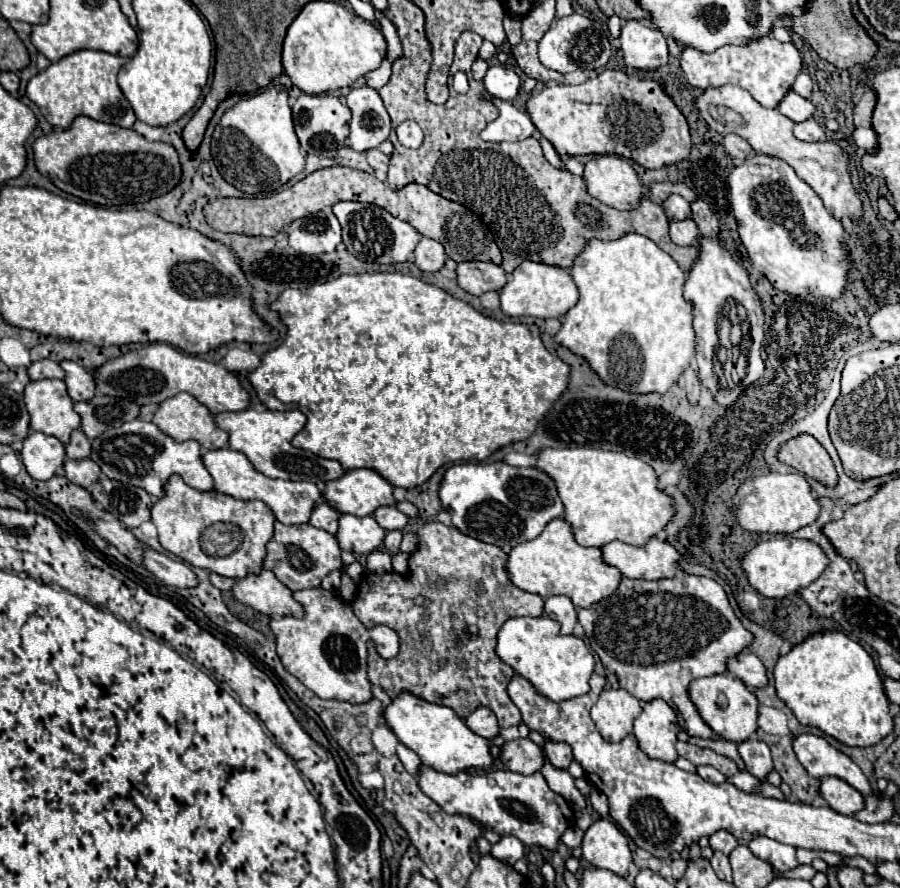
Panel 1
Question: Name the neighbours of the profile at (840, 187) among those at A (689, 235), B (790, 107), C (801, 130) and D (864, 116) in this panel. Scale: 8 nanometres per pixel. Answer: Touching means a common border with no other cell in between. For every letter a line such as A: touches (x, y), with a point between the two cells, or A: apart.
A: apart
B: touches (784, 115)
C: touches (804, 141)
D: apart

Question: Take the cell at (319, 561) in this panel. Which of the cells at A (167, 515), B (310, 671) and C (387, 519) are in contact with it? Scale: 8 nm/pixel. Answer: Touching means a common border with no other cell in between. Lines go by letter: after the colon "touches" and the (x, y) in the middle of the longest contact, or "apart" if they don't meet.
A: touches (266, 543)
B: touches (306, 589)
C: apart

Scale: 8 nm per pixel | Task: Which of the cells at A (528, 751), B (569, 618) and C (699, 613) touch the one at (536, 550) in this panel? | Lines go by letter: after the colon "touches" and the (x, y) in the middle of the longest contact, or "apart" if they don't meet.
A: apart
B: touches (563, 595)
C: touches (602, 599)

